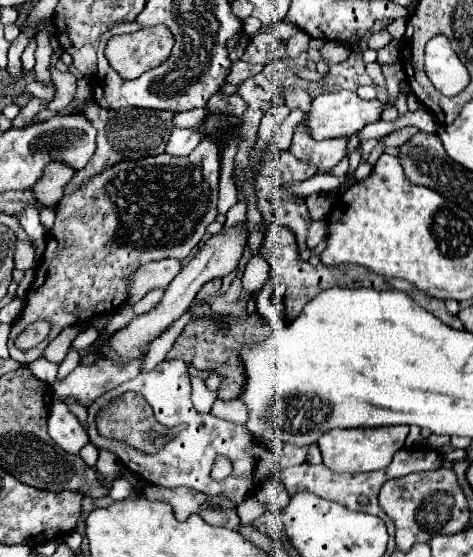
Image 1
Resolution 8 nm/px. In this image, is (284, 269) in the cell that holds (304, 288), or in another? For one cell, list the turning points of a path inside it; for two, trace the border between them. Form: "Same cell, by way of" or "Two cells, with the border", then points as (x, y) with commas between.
Same cell, by way of (291, 283)

